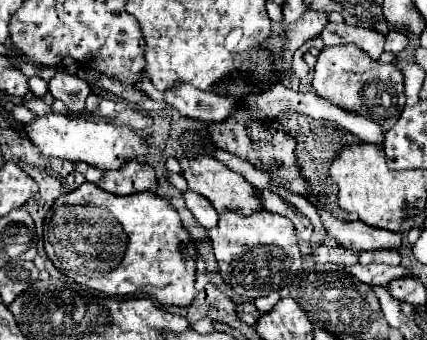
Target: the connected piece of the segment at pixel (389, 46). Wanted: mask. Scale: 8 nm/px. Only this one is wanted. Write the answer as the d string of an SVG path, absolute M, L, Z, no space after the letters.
M388 31L388 35L386 35L386 51L392 51L392 53L400 53L400 51L404 51L406 47L408 47L408 43L410 43L410 37L408 35L402 35L402 31Z

